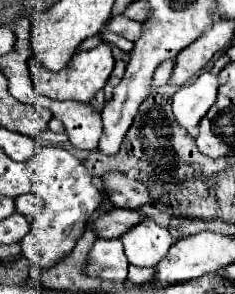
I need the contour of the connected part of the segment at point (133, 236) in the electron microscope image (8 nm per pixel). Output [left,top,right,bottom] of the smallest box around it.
[121,220,173,266]

